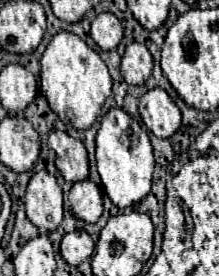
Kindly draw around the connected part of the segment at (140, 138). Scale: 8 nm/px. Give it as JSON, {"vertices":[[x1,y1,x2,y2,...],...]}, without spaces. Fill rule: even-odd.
{"vertices":[[112,108,102,118,100,130,96,134,96,164,102,188,118,208,134,206,150,192,154,172,150,138,142,130,142,126,134,122,122,108]]}

